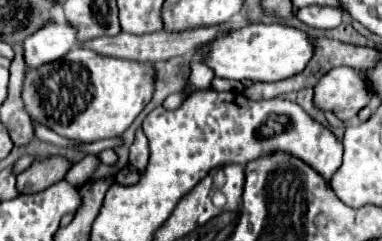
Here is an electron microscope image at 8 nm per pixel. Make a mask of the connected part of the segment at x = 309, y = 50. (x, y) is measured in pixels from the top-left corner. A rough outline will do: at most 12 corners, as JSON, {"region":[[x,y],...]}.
{"region":[[250,24],[208,44],[220,78],[278,82],[316,48],[304,30]]}

